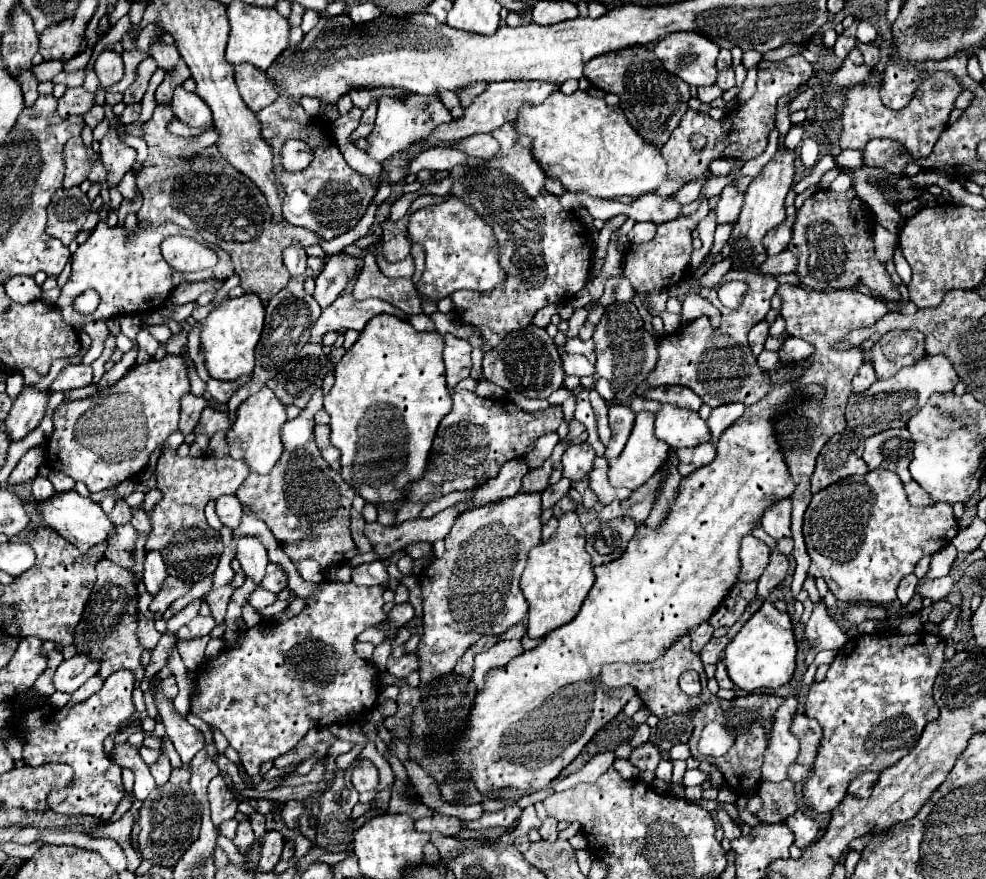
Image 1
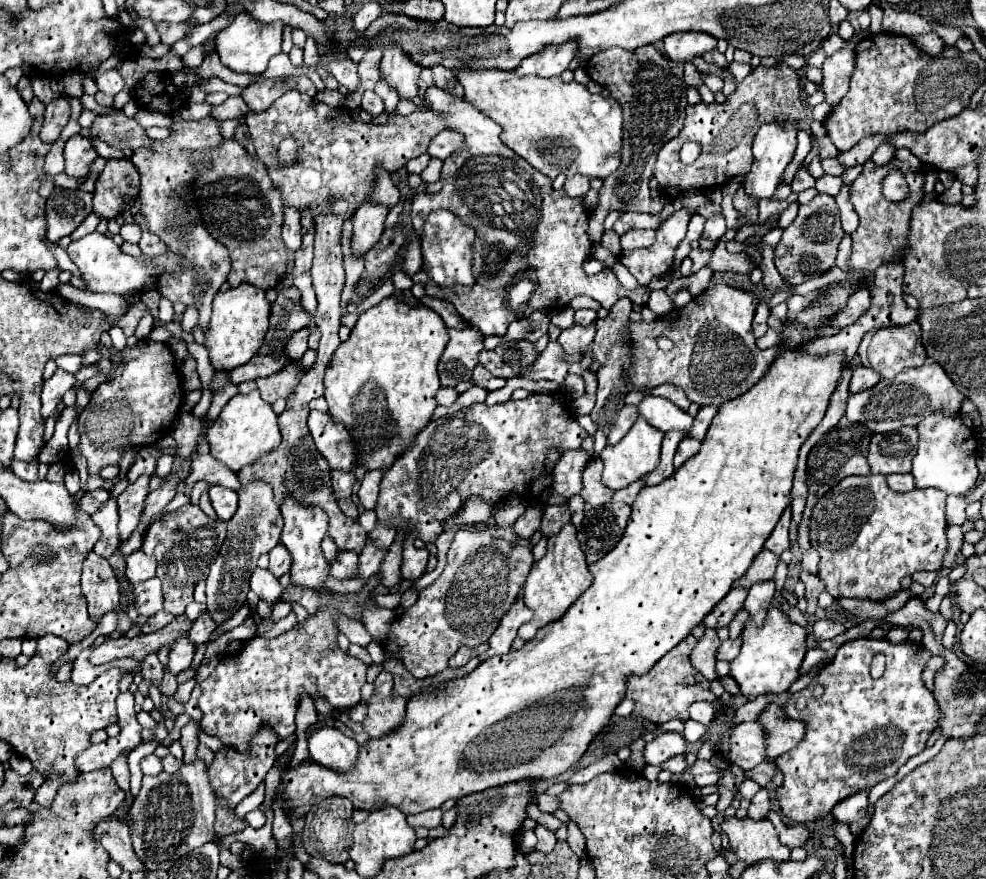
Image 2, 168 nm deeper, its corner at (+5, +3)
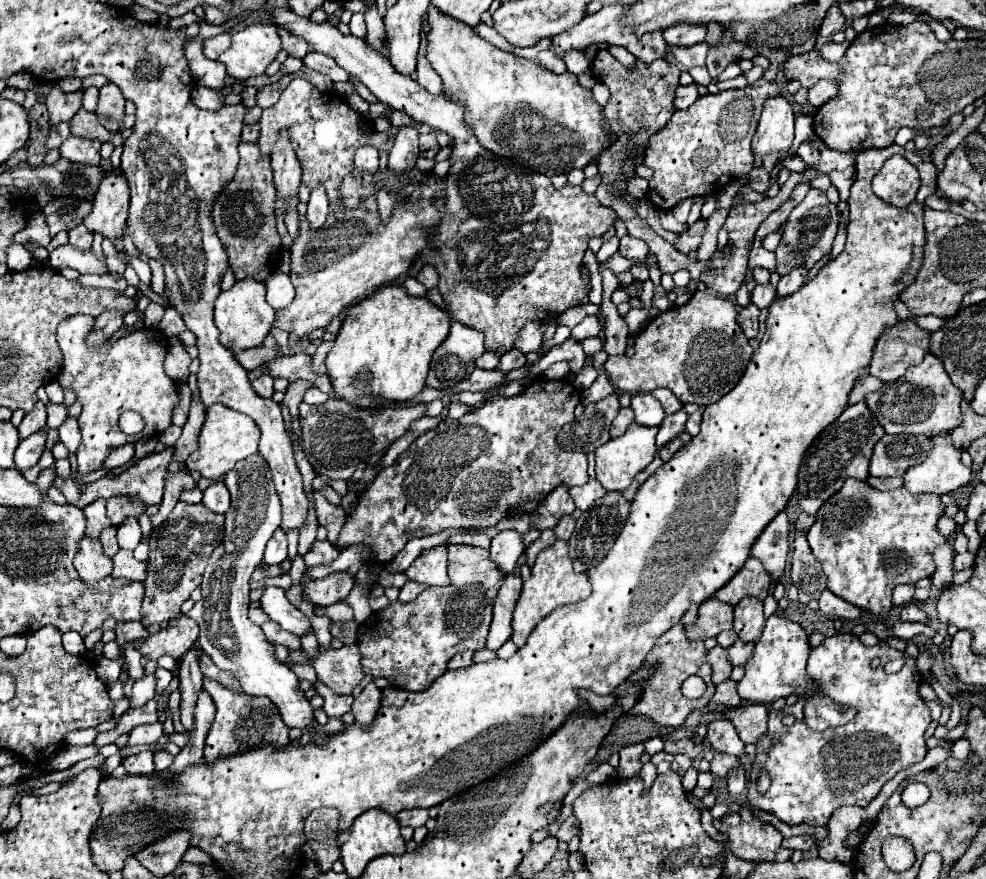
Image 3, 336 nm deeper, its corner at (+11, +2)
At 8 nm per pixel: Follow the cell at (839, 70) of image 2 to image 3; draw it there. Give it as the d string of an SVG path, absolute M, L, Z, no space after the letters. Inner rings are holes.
M823 79L823 81L819 81L817 85L813 85L811 89L809 89L809 97L807 97L807 101L811 103L811 105L815 105L815 107L821 107L823 103L827 103L831 97L835 97L837 95L837 85L833 83L833 81L827 81L827 79Z

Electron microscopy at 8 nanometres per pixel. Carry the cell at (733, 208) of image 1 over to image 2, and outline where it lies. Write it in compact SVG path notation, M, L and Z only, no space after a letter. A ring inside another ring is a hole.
M713 214L705 220L705 230L703 230L703 236L709 238L709 240L717 240L725 234L727 226L725 226L725 216L723 214Z

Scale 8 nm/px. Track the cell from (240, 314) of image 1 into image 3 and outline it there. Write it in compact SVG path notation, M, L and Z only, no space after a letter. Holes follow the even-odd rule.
M241 279L229 291L221 291L215 299L215 325L219 329L221 345L237 353L243 349L259 347L269 335L275 309L265 301L265 285L255 279Z

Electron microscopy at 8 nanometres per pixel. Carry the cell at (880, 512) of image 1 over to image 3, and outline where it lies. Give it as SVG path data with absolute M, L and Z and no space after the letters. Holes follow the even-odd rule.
M847 479L841 491L827 499L819 509L817 521L807 531L807 541L829 579L827 589L837 597L853 603L861 611L879 615L891 609L891 593L897 585L913 585L915 581L931 577L935 573L933 549L947 541L939 531L935 531L935 523L943 513L945 505L937 495L911 495L909 491L905 491L905 487L883 493L873 489L865 481Z

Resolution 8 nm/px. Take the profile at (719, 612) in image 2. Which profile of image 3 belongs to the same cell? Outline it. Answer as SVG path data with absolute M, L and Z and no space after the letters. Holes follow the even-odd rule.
M711 597L705 603L701 603L697 621L685 625L685 637L689 641L705 641L709 637L717 637L721 631L731 629L731 625L733 625L733 607Z

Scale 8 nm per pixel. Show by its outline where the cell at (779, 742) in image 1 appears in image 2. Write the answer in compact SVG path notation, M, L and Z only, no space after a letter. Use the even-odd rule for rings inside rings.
M743 722L733 728L730 735L729 760L739 768L753 770L757 764L767 760L767 734L765 728L755 722Z

